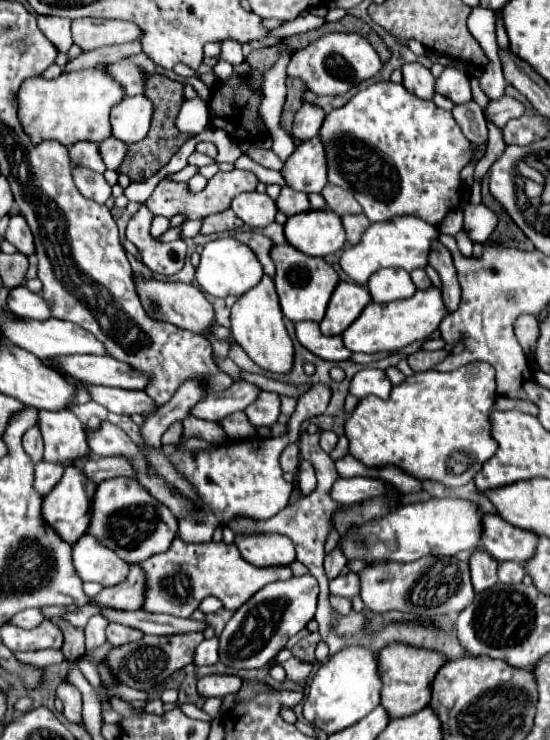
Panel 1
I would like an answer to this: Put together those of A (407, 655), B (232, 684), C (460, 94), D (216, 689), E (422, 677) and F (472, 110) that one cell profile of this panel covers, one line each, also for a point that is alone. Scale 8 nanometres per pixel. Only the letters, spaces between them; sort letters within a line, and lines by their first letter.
A E
B D
C
F

